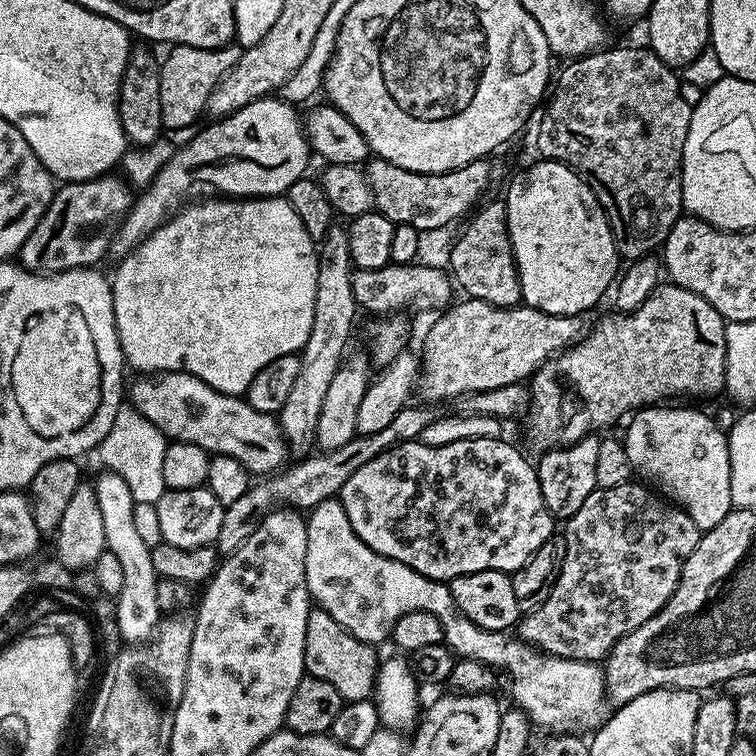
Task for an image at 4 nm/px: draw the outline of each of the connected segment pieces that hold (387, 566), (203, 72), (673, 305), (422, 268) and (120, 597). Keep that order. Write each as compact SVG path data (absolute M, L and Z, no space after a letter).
M339 499L322 502L307 513L306 519L308 594L338 626L350 630L354 638L380 646L391 637L392 627L402 614L414 610L429 612L442 622L444 643L457 657L477 660L492 670L501 668L512 679L511 703L527 714L533 725L541 724L552 734L588 734L604 725L610 715L610 701L604 688L604 669L599 663L549 656L508 632L482 630L482 626L470 622L458 610L452 589L445 581L426 578L418 570L410 570L410 566L370 550L354 534L354 526L350 526L350 518L346 518Z
M233 42L225 48L195 48L177 44L167 57L163 57L162 74L162 122L165 129L188 128L201 115L205 115L208 99L218 82L238 62L242 48Z
M664 282L661 283L659 288L655 288L652 291L650 298L646 298L646 302L642 302L642 306L638 306L638 310L611 315L602 317L593 328L591 325L581 340L565 348L564 351L557 352L551 360L546 361L532 373L530 377L530 399L526 409L526 417L528 416L528 432L541 444L541 449L547 450L565 444L573 444L584 436L599 433L601 431L599 428L610 427L619 416L625 415L624 417L627 417L633 410L652 406L657 402L667 401L664 400L667 396L680 396L683 392L688 396L714 396L718 392L723 393L725 391L726 321L723 316L718 314L718 310L714 310L714 306L710 306L710 302L706 302L706 298L702 298L697 292L691 292L677 284Z
M413 262L411 264L388 263L381 268L356 268L352 274L350 290L354 290L354 298L361 309L376 312L379 317L389 314L400 314L403 308L417 308L420 312L428 312L431 308L444 310L453 303L454 284L449 273L443 267L431 268L428 264Z
M104 470L101 473L101 476L94 480L94 487L98 494L98 507L102 509L102 527L106 529L107 551L112 552L122 565L122 590L114 598L116 628L124 642L147 642L152 639L156 625L162 619L152 550L149 544L142 542L142 537L134 527L134 501L128 485L114 472Z

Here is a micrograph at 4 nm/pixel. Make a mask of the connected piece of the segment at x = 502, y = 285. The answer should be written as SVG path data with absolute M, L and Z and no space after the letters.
M503 199L483 204L467 217L468 225L457 238L448 256L447 267L455 287L459 291L461 288L465 297L481 300L490 306L514 308L521 303L522 286L508 233L508 205Z

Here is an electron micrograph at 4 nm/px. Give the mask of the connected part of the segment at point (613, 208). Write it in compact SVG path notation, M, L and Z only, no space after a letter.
M605 46L588 56L577 56L563 66L565 68L561 72L559 69L555 77L552 101L550 96L548 109L536 132L539 155L573 168L587 182L590 190L594 190L598 202L608 215L616 251L623 259L625 256L625 261L631 262L655 253L670 234L674 222L678 222L684 212L682 150L690 130L692 104L684 101L680 93L681 77L647 46Z

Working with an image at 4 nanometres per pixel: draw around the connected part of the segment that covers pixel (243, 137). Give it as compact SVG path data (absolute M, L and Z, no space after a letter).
M269 94L234 114L208 122L212 124L177 147L170 162L133 199L128 217L112 240L111 255L122 258L131 252L197 194L219 194L224 198L284 196L294 182L305 179L310 157L306 124L301 113L299 116L296 112L299 111L293 105Z

